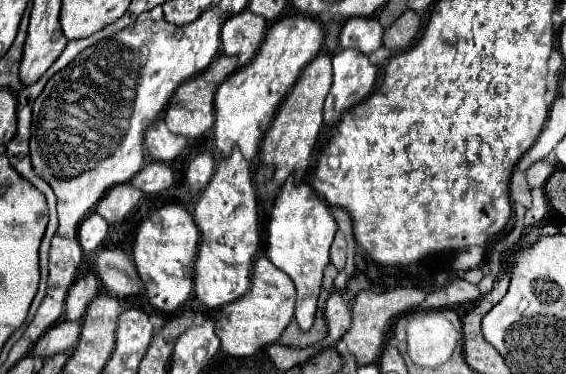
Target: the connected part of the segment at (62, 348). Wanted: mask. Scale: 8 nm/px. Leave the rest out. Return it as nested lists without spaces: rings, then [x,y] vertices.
[[[70,320],[58,322],[34,344],[32,354],[48,358],[58,352],[66,352],[76,346],[78,338],[80,338],[80,324],[78,322],[70,322]]]

